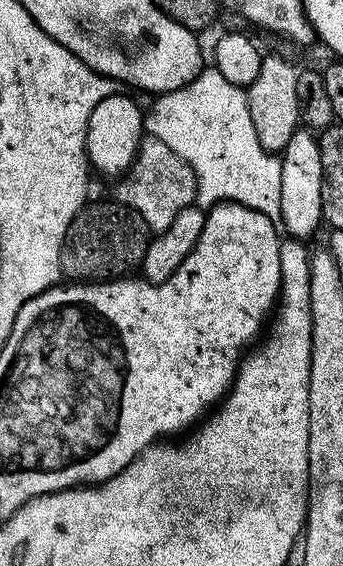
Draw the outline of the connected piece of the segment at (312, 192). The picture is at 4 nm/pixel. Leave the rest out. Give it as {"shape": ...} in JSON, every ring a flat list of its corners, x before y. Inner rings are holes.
{"shape":[[299,128,288,140,281,157,281,225,291,237,308,240,322,224,323,160,317,137]]}

